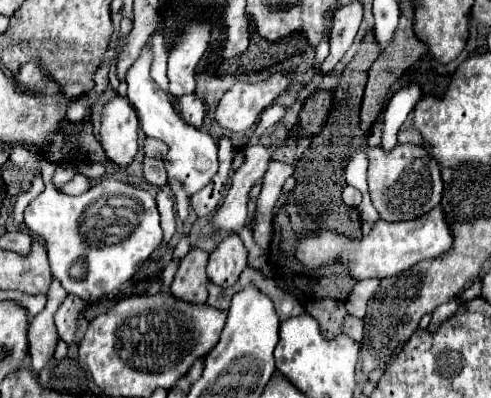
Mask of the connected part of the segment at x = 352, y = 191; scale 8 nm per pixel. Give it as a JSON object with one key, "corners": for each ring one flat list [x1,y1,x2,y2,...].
{"corners":[[346,186,344,192,342,192,342,200,344,200,346,206,360,206,362,194,360,194,360,190,356,190,354,186]]}

